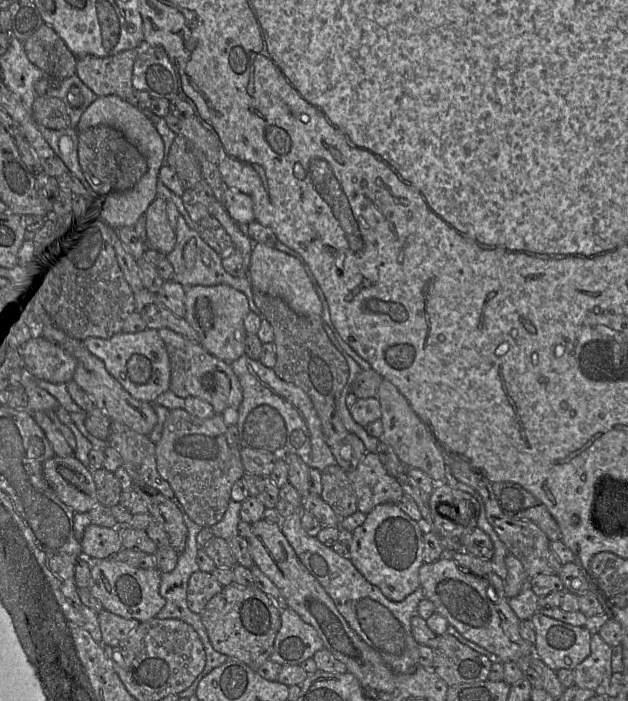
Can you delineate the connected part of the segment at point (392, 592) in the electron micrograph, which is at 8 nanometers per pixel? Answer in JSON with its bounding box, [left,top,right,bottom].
[348,503,424,602]

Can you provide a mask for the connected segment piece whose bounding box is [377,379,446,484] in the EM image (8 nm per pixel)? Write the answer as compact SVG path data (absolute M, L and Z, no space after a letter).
M382 379L378 387L377 399L381 407L383 433L381 442L389 445L406 467L422 470L435 484L446 483L444 457L427 425L417 416L407 399L390 381Z

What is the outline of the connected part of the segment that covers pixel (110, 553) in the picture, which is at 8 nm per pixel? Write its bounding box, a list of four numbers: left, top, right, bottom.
[81,524,122,560]

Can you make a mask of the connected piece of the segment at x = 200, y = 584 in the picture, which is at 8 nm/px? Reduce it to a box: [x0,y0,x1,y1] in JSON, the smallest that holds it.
[187,571,223,614]

